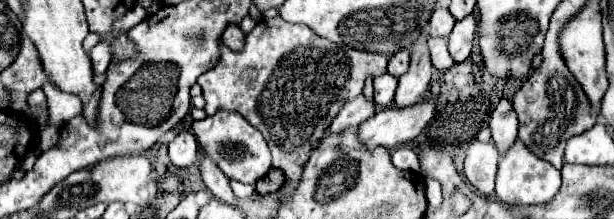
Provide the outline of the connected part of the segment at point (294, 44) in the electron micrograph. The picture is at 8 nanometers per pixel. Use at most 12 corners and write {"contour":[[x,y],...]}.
{"contour":[[278,16],[198,78],[262,132],[290,202],[384,54]]}

